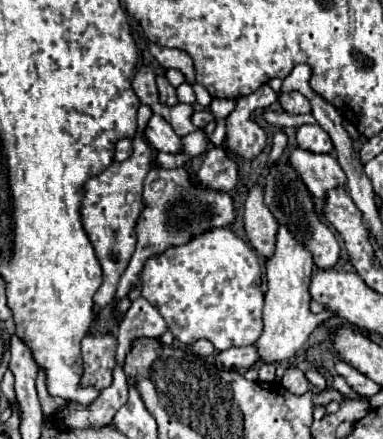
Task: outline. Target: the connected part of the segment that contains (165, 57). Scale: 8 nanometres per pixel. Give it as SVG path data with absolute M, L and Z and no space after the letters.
M150 45L150 53L156 57L156 61L164 67L164 69L178 69L184 73L188 83L194 83L194 63L190 59L190 55L186 55L180 49L168 49L162 45Z

